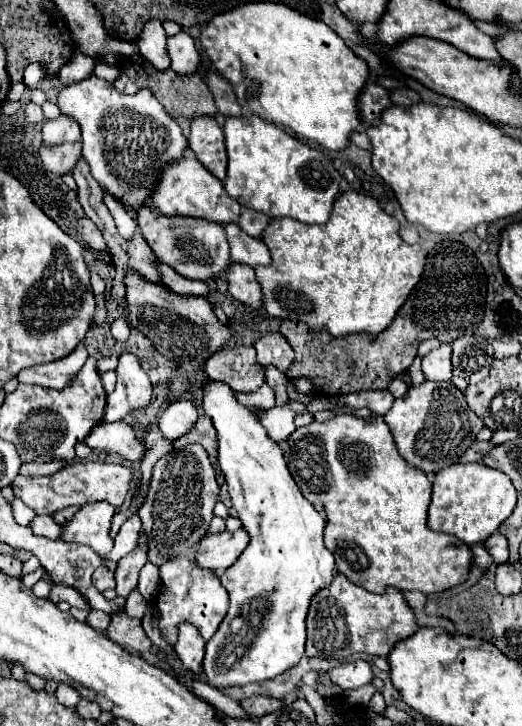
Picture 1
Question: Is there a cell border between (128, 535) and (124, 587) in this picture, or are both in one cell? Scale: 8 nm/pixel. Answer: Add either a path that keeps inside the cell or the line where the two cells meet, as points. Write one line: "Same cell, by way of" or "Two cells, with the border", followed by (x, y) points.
Two cells, with the border (117, 562), (124, 558), (126, 554), (129, 554), (130, 552), (133, 552), (135, 550), (135, 547), (137, 547), (138, 545), (140, 532), (143, 531)

